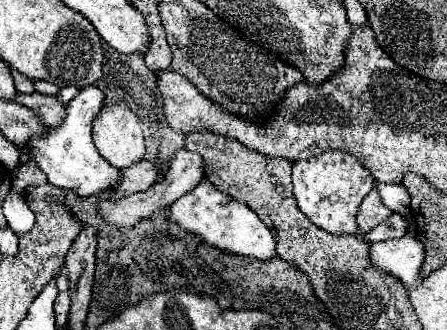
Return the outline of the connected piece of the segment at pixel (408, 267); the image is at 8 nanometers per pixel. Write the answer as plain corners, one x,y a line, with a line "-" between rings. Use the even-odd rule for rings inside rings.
404,235
400,239
370,243
370,257
376,267
392,273
410,289
424,261
424,245
416,235

